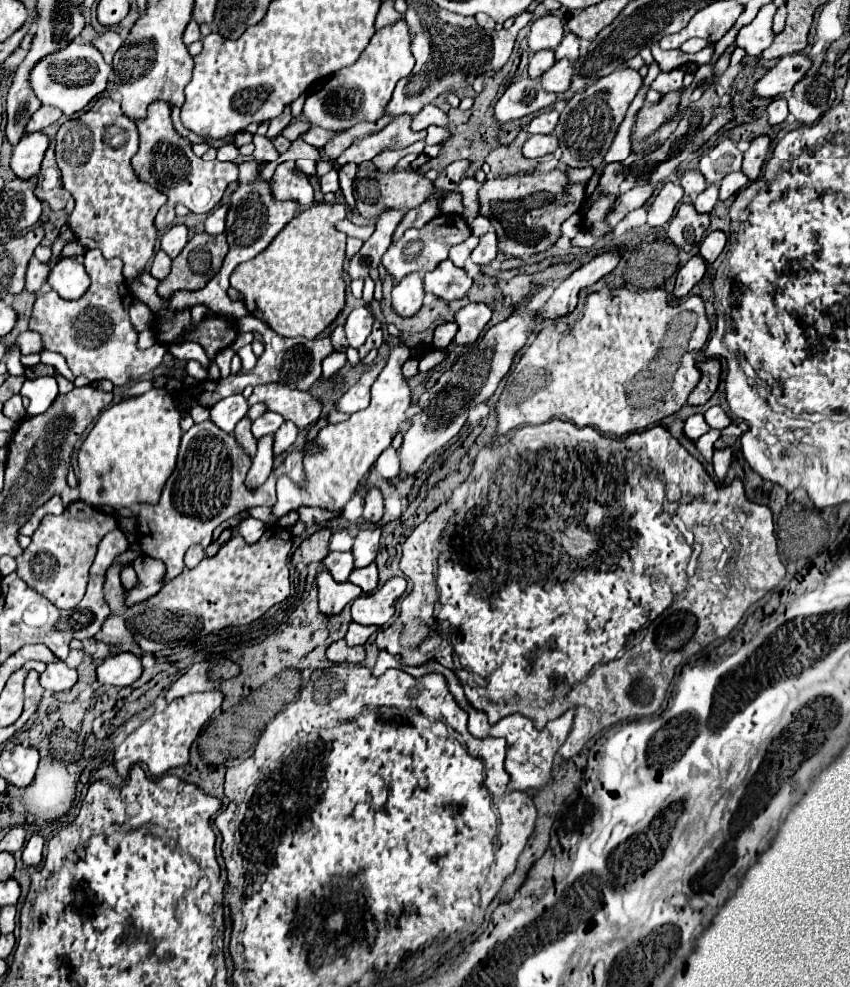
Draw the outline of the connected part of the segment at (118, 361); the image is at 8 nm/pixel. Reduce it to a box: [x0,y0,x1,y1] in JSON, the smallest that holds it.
[28,250,166,386]

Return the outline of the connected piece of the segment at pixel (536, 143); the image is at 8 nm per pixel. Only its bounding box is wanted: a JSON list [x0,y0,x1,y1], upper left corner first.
[522,134,558,158]

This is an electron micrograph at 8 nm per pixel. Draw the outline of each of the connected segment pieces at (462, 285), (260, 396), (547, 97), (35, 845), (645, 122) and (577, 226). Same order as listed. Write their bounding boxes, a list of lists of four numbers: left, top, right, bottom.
[[424,260,472,302],[248,382,322,430],[494,78,557,122],[22,834,44,866],[634,92,680,138],[561,214,582,239]]

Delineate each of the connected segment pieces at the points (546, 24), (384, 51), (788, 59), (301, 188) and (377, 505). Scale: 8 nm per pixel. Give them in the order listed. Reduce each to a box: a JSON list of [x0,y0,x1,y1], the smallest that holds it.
[[530,14,564,52],[304,20,414,130],[756,54,812,98],[270,162,314,206],[362,488,384,524]]

